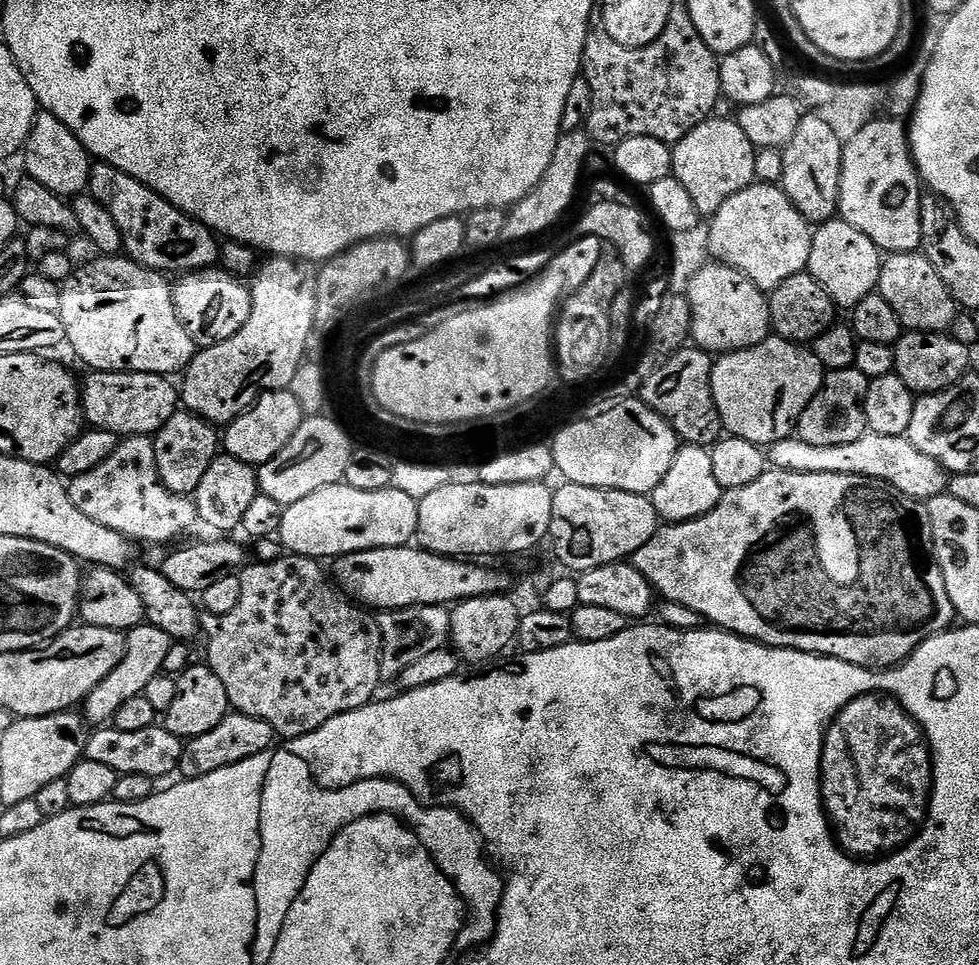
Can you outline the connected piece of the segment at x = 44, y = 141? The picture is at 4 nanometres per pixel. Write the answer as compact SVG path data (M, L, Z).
M37 111L36 121L32 123L28 141L22 149L23 156L24 164L28 167L27 175L58 195L75 198L87 189L93 161L80 139L52 112Z

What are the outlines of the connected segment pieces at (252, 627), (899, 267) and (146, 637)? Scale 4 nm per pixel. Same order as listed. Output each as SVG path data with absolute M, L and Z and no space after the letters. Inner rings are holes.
M284 554L271 562L252 562L239 573L242 582L242 598L234 610L225 616L205 615L202 620L202 632L208 635L208 660L207 667L211 668L214 674L218 674L222 686L226 686L229 705L235 711L241 712L244 716L261 719L262 722L272 727L277 737L284 736L285 741L297 740L300 736L310 734L318 730L330 718L342 715L364 704L373 703L377 695L376 687L382 684L380 677L380 655L383 654L383 638L379 632L379 622L371 611L365 610L361 605L351 601L339 587L319 568L317 561L311 556L298 556L295 554Z
M919 251L893 252L881 263L880 295L894 306L894 314L904 323L905 329L914 332L942 332L951 329L952 320L958 315L956 299L938 278L938 270Z
M147 622L132 629L126 636L126 647L124 650L124 661L116 671L111 672L98 687L95 688L83 701L82 716L89 725L104 726L115 721L116 712L122 706L122 702L130 702L130 698L144 693L146 686L150 686L150 680L161 675L166 662L166 654L170 654L174 641L166 630L158 630L158 626Z

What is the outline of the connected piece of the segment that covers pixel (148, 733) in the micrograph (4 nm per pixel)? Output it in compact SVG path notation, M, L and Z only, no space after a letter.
M104 726L83 745L83 755L90 762L100 762L120 776L145 776L154 782L160 782L163 776L175 773L180 767L185 741L170 734L163 726L153 726L146 730L120 732L114 726Z

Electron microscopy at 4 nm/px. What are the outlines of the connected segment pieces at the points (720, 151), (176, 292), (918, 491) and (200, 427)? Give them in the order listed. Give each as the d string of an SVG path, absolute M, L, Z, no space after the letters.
M716 119L702 121L698 127L690 130L690 134L686 134L686 138L671 145L672 175L682 182L682 186L686 186L686 192L690 198L694 198L694 206L704 218L715 216L726 198L749 188L757 179L755 158L758 150L750 138L746 138L735 119Z
M213 266L199 272L185 272L177 280L180 281L172 284L176 313L197 349L218 346L226 342L226 338L234 338L234 334L246 326L252 309L252 290L240 276Z
M869 432L858 442L846 446L814 447L798 438L780 440L767 449L768 463L781 472L829 472L865 476L889 484L894 491L909 496L917 502L927 502L935 496L945 495L949 473L930 454L922 454L908 441L907 436L879 436Z
M187 410L175 412L170 422L166 422L166 426L156 431L152 440L154 462L166 490L170 490L175 496L191 497L198 482L202 482L202 477L206 475L206 470L210 470L210 462L216 460L221 444L217 429L201 416Z

